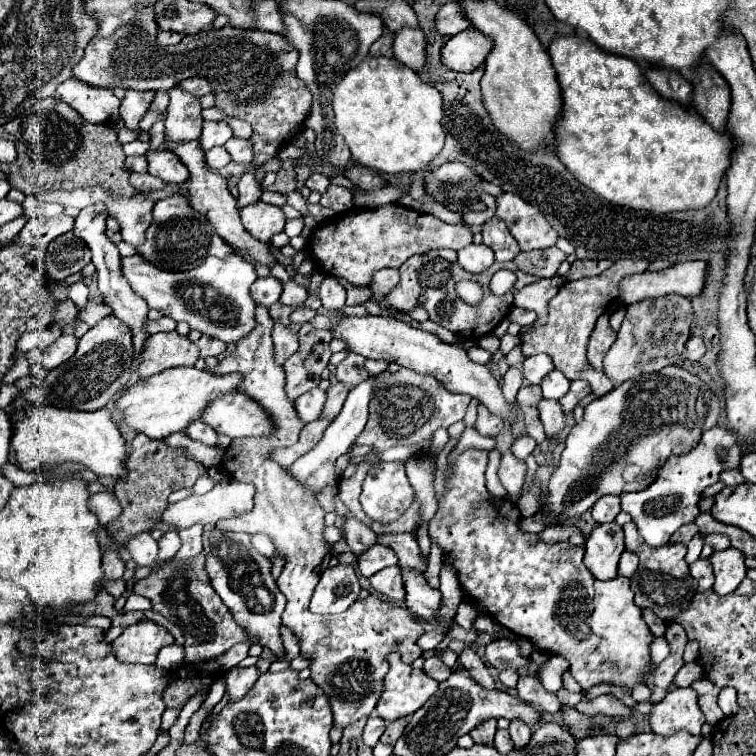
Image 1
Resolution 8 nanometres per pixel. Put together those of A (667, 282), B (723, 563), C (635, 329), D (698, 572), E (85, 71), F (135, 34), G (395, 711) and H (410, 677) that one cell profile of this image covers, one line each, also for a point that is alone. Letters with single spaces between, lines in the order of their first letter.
A
B
C
D
E F
G H

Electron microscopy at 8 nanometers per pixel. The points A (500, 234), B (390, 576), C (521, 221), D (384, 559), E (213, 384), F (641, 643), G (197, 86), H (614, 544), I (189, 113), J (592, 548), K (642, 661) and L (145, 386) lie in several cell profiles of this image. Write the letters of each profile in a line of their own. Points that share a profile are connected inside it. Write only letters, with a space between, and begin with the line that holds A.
A
B
C
D
E L
F K
G
H J
I

